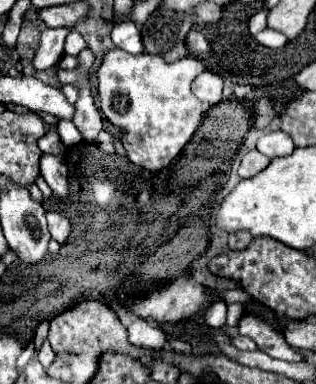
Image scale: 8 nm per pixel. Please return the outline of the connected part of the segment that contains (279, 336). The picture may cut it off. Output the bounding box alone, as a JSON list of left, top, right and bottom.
[238,314,300,362]

